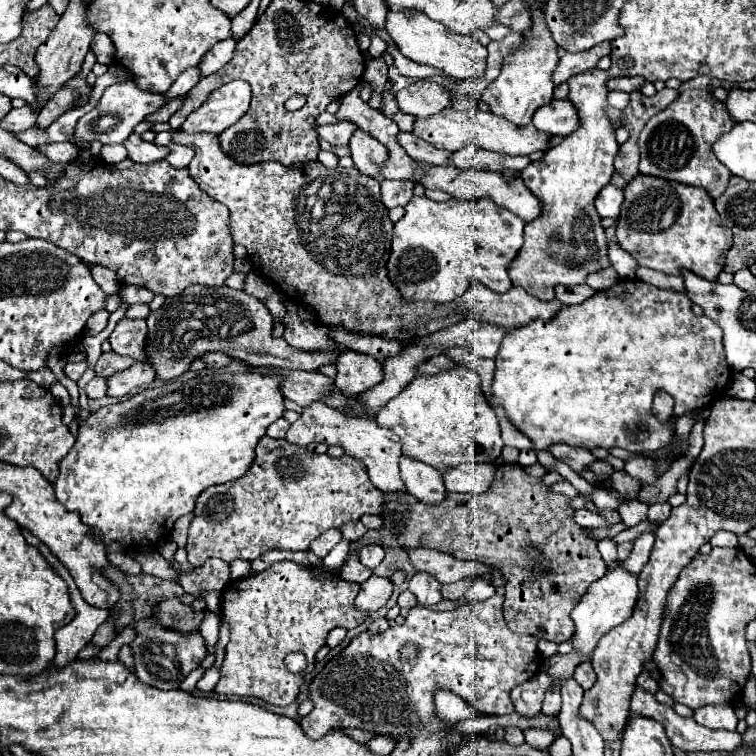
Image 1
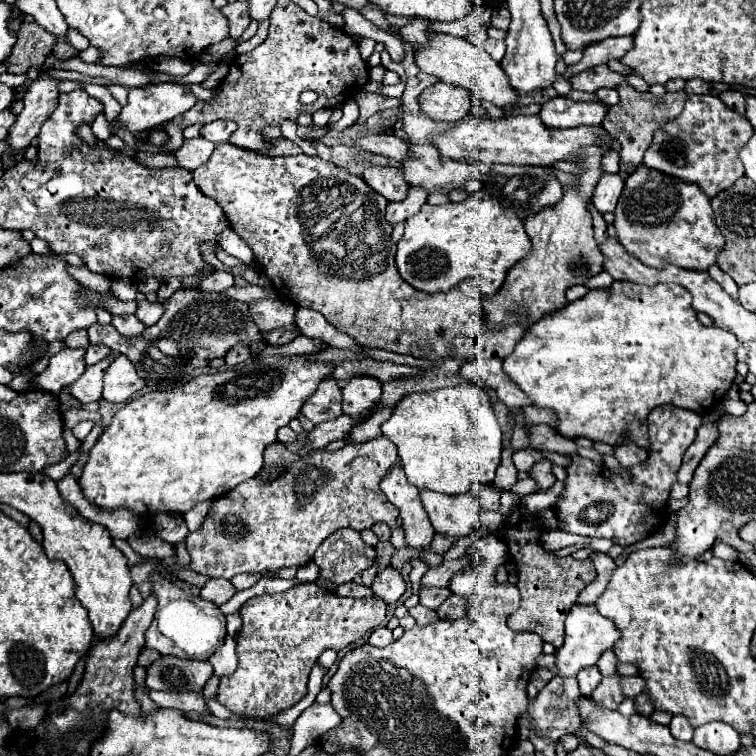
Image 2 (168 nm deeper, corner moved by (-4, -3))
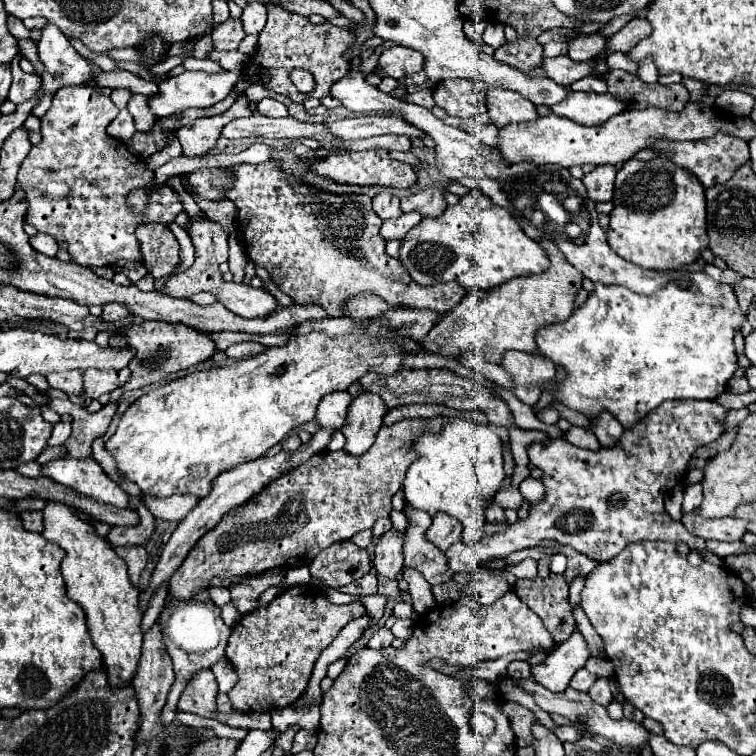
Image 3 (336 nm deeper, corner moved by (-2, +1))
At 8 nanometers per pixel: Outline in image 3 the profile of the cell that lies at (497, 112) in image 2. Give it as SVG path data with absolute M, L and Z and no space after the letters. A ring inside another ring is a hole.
M490 123L483 126L484 136L483 144L495 149L498 144L498 128L494 124Z

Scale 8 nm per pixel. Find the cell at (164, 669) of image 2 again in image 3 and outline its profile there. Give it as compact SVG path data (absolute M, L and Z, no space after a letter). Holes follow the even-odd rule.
M212 670L198 672L182 692L178 708L182 712L192 712L202 718L214 718L216 694L218 694L218 684Z

